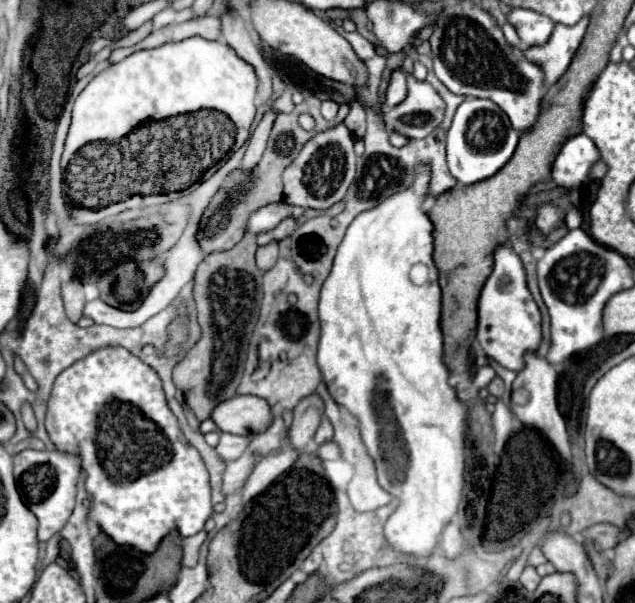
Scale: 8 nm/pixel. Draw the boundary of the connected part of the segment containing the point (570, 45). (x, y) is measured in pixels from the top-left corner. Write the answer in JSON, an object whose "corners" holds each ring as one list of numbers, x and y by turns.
{"corners":[[584,16,574,26,566,26,566,24,558,22,546,44,532,46,524,52,524,56,528,60,532,60,544,68,546,84,554,84,566,72,574,52,578,50,580,42,586,34,588,22,590,22,590,16]]}

